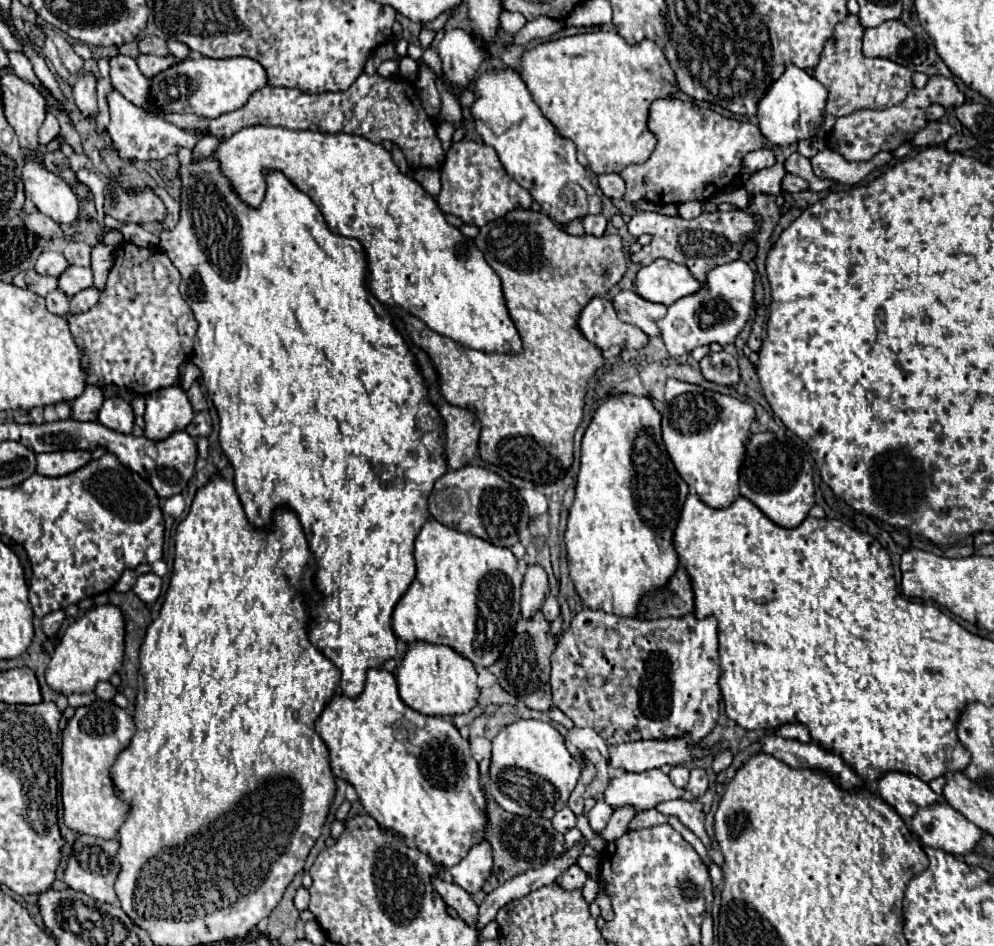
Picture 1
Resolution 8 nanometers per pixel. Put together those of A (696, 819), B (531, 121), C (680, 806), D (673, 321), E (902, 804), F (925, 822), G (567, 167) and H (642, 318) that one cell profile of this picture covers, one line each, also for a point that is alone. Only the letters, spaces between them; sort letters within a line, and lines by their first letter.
A C
B G
D
E
F
H

